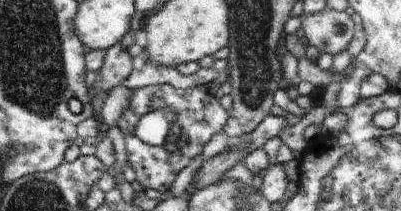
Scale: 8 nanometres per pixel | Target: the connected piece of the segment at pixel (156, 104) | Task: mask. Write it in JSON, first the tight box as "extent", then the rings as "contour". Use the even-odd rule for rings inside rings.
{"extent":[117,84,227,193],"contour":[[[158,84],[132,90],[129,107],[117,120],[117,126],[125,135],[127,165],[135,171],[136,180],[145,190],[155,189],[163,193],[169,192],[177,175],[183,168],[189,166],[197,155],[203,153],[204,146],[211,138],[221,136],[227,119],[227,111],[223,109],[215,95],[208,93],[202,85],[178,89],[168,84]],[[161,107],[170,107],[176,115],[174,123],[171,123],[166,143],[157,147],[143,142],[136,135],[136,126],[143,115]]]}

